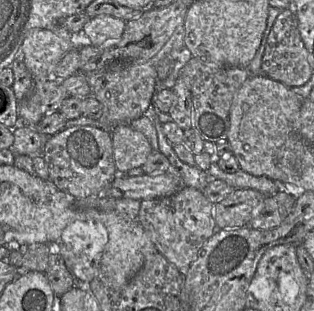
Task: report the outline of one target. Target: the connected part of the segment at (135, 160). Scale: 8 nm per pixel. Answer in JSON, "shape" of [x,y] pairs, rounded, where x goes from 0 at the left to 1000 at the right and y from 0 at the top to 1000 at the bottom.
{"shape":[[[411,402],[366,408],[354,444],[373,566],[404,563],[411,547],[452,537],[487,489],[468,444]]]}

